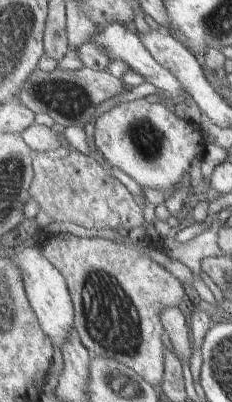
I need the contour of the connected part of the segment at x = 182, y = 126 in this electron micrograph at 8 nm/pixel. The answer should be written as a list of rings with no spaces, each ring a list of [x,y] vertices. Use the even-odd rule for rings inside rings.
[[[145,99],[120,103],[96,118],[94,144],[115,167],[122,170],[141,186],[156,190],[171,189],[184,181],[194,156],[202,156],[204,136],[194,123],[179,119],[162,104]]]

